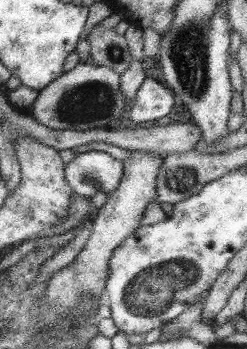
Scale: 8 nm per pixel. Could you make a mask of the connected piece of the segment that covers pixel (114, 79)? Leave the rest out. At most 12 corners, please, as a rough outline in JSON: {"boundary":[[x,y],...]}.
{"boundary":[[82,62],[29,113],[57,130],[106,130],[129,117],[123,74]]}

